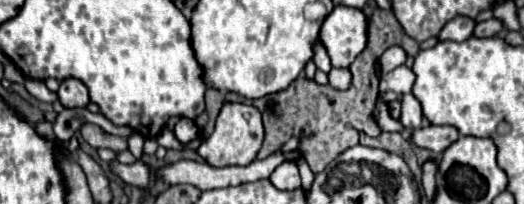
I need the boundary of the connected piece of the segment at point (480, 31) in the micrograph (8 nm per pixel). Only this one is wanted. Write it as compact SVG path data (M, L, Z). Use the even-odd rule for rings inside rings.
M490 18L490 20L486 20L486 22L476 24L472 36L476 36L476 38L488 38L488 36L496 36L496 34L500 34L502 30L504 30L502 22L496 20L496 18Z

